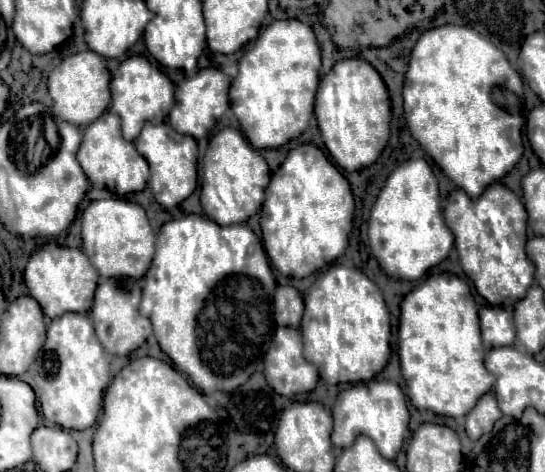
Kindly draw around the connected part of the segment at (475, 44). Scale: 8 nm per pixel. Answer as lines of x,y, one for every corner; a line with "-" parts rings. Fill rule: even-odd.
468,26
432,28
410,52
404,80
408,128
441,171
470,198
478,198
486,186
506,176
524,152
521,128
525,120
494,104
494,86
506,86
522,98
522,80
504,52
-
468,134
476,134
476,138
468,142

